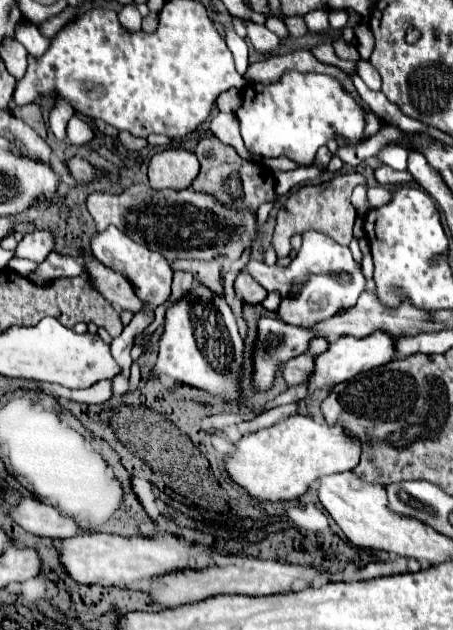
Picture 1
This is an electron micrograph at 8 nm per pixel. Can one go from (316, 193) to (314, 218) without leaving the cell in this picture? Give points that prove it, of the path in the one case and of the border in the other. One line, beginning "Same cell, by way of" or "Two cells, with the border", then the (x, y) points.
Same cell, by way of (313, 206)

